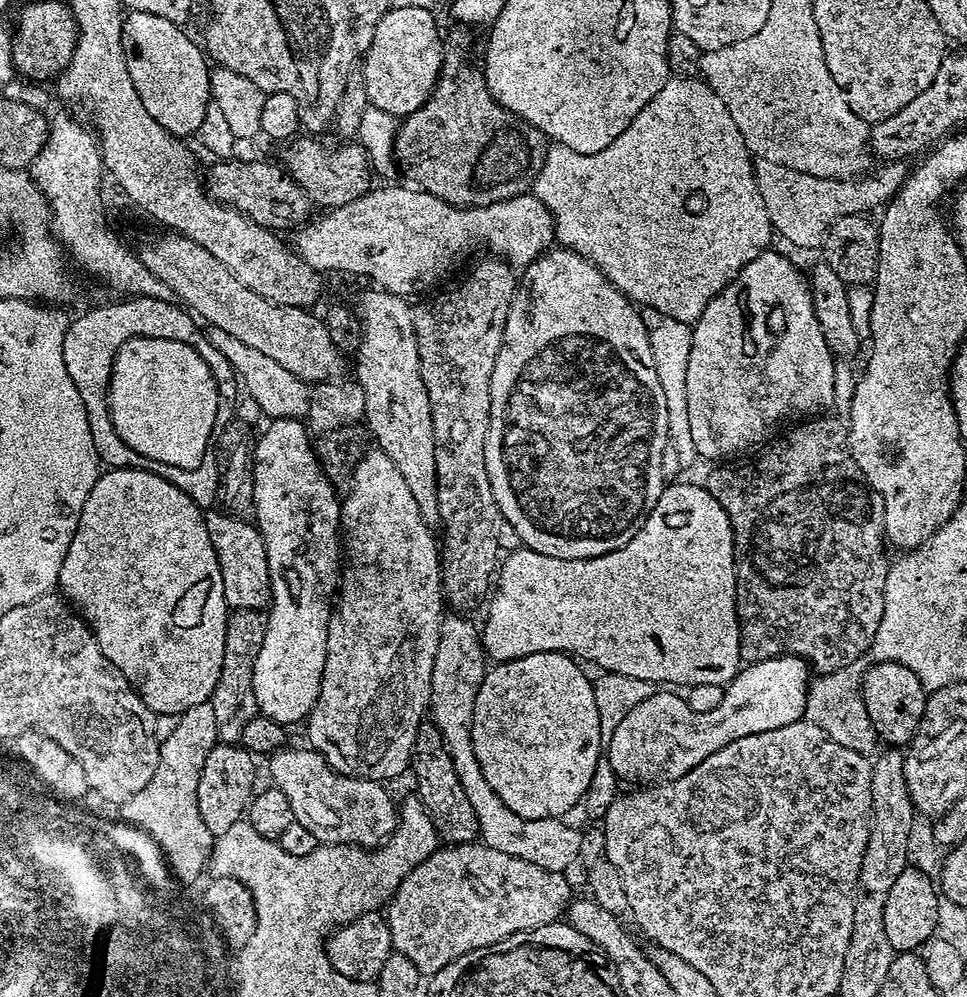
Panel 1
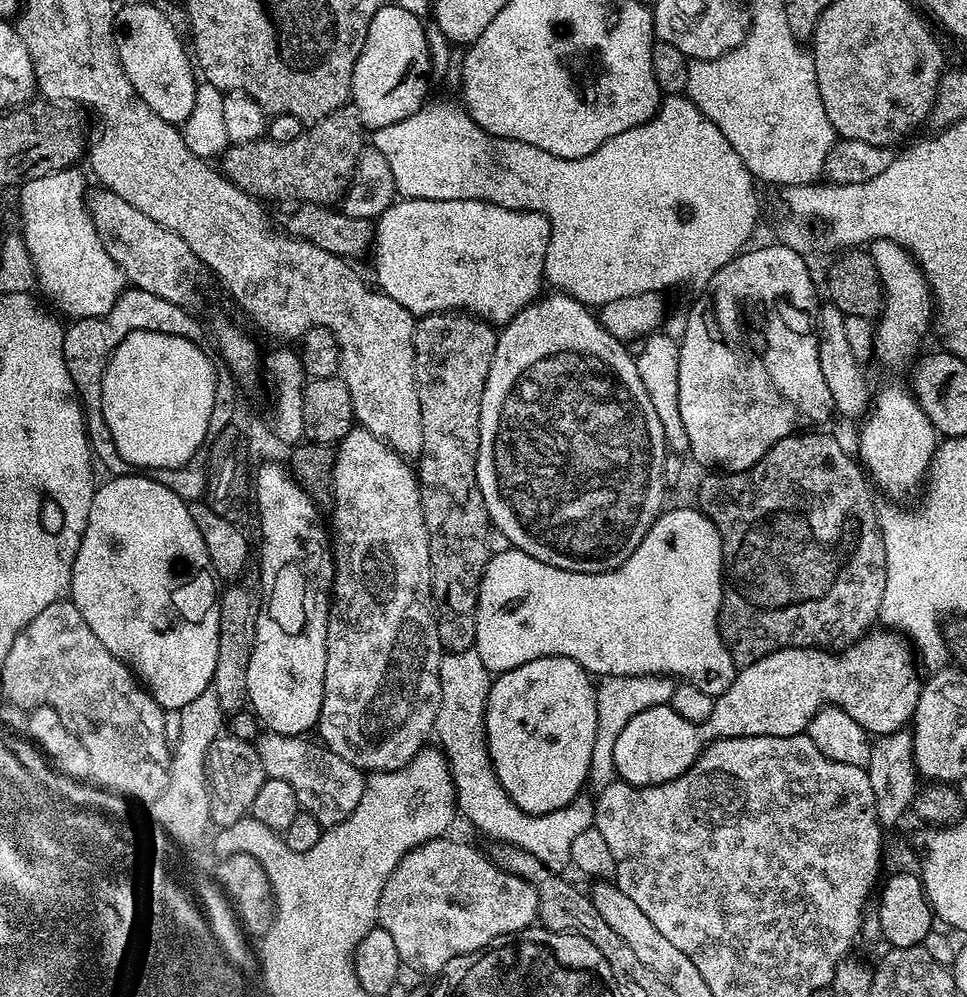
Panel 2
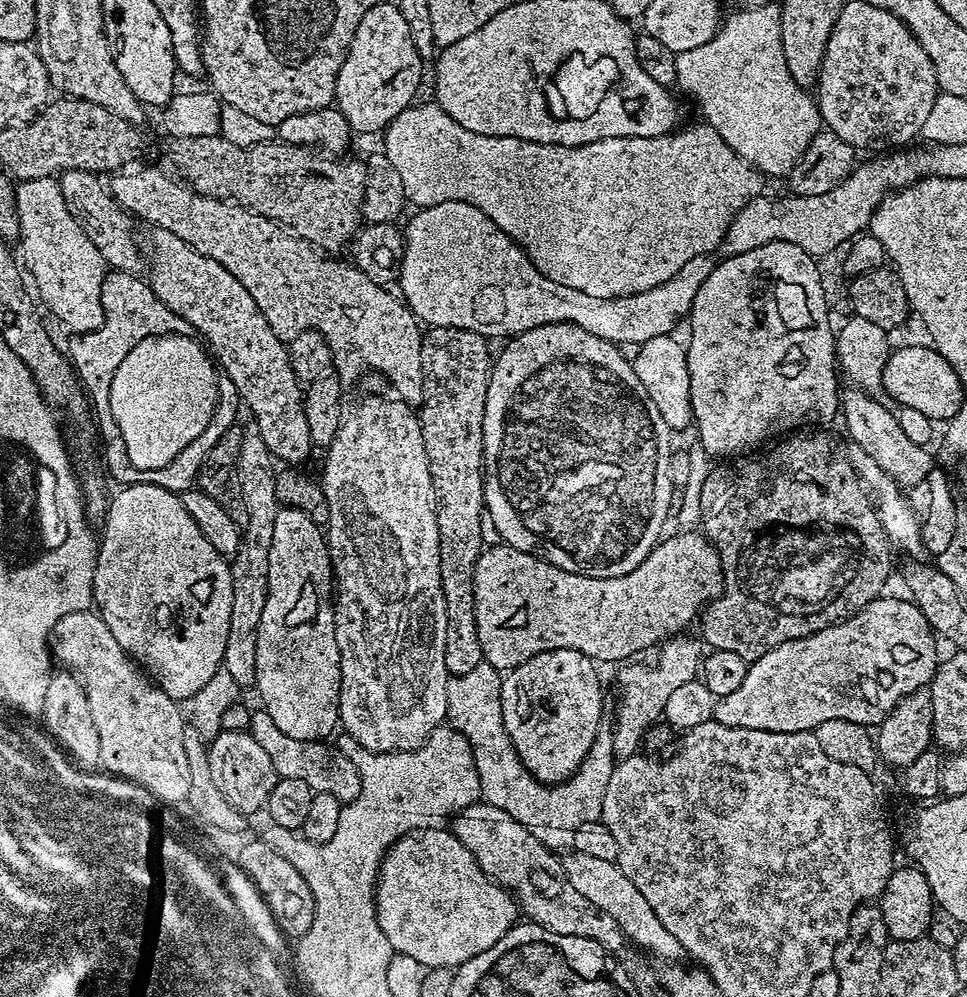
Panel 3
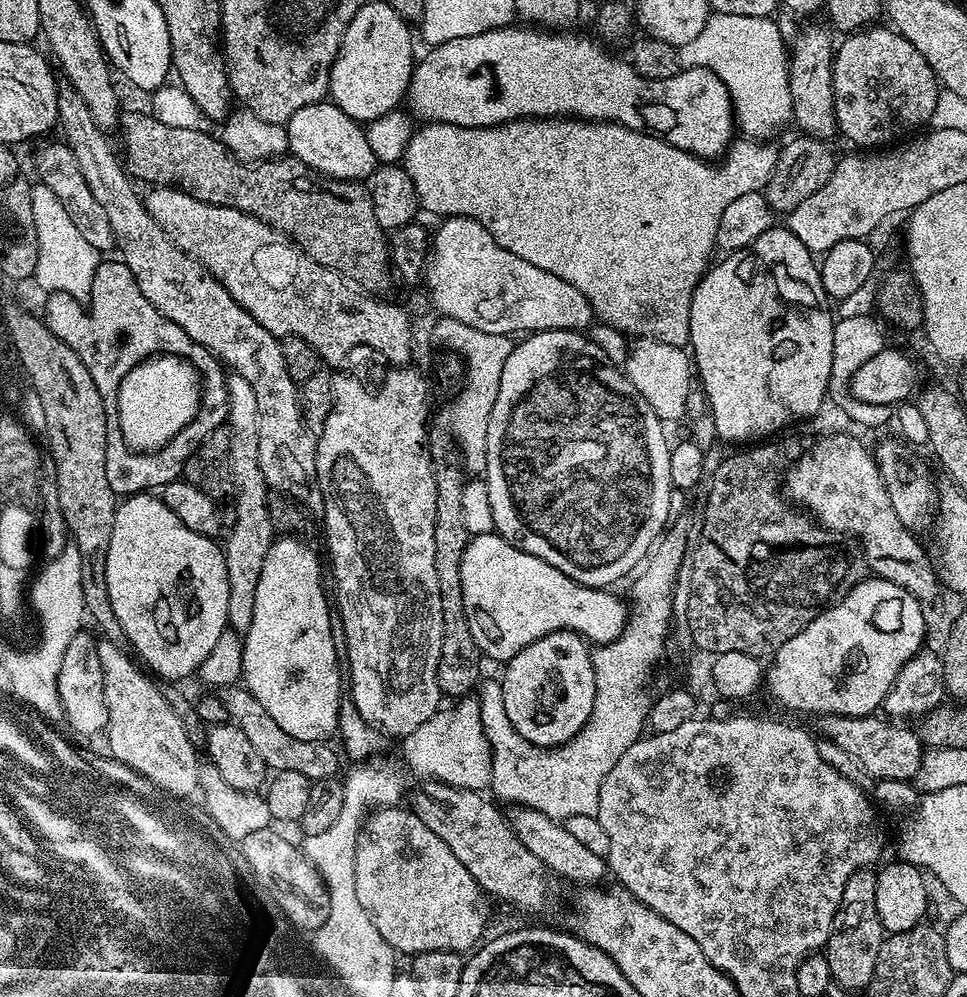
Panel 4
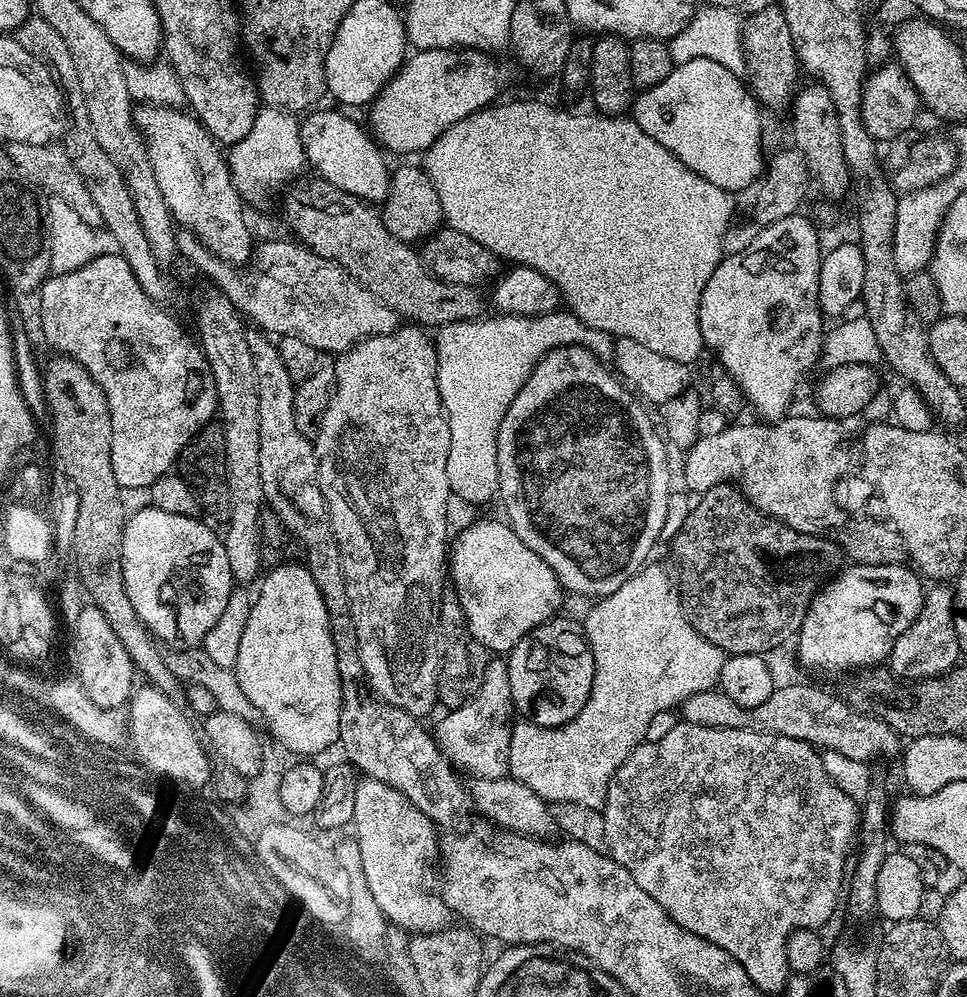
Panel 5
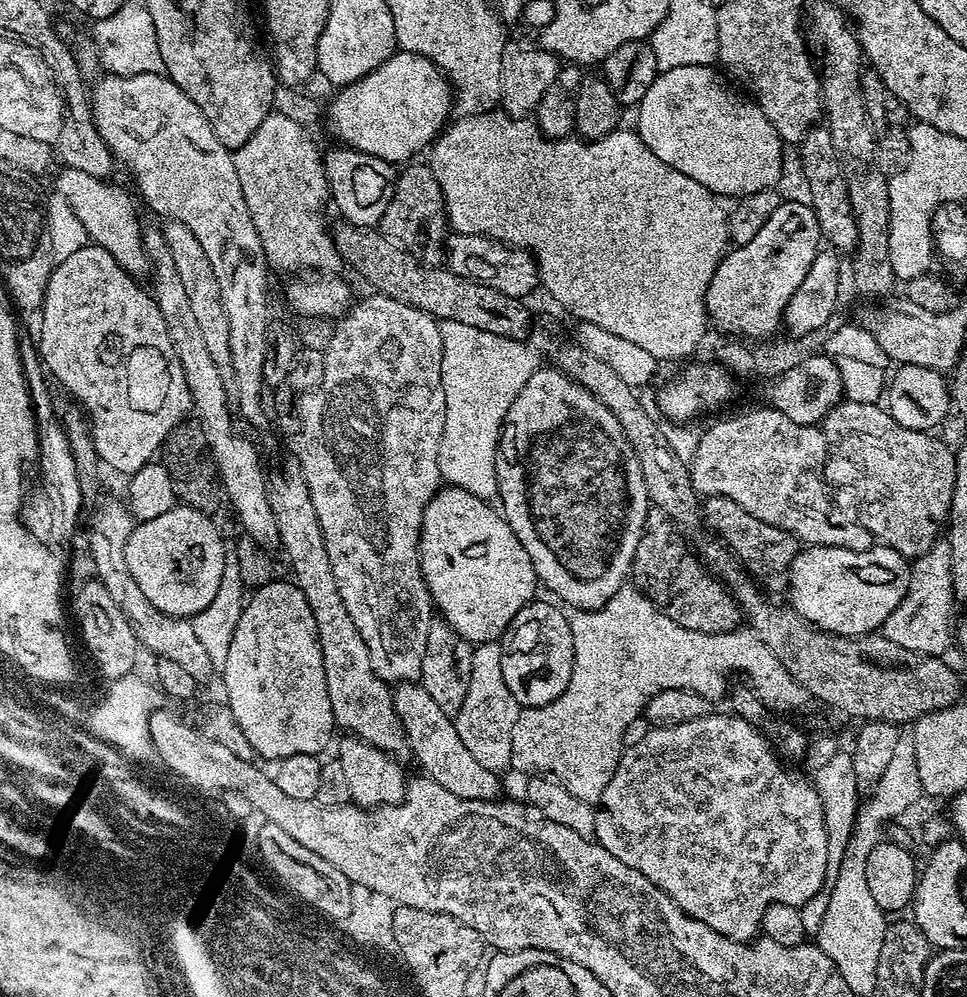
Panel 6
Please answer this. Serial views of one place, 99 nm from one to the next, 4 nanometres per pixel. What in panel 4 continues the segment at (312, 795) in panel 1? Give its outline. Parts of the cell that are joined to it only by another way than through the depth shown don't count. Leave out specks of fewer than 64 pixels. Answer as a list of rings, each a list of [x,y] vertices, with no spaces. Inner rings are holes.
[[[243,686],[225,687],[219,693],[219,697],[226,706],[229,721],[240,728],[242,734],[246,734],[246,738],[250,738],[250,746],[254,746],[254,750],[258,750],[258,754],[262,754],[262,762],[273,773],[302,774],[307,780],[313,782],[330,780],[337,775],[336,771],[340,768],[341,757],[338,752],[338,757],[336,757],[335,750],[330,746],[331,743],[303,740],[286,734],[286,730],[282,730],[282,726],[278,726],[278,722],[274,722],[274,718],[270,718],[270,714],[266,714],[266,710],[262,710],[262,702],[258,702],[258,698],[254,698],[254,694],[250,694],[248,689]]]

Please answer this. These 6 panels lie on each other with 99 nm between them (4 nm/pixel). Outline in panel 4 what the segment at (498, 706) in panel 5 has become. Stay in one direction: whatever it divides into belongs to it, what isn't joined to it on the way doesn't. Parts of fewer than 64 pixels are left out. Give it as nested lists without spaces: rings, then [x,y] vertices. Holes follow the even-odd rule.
[[[460,698],[453,708],[441,707],[418,730],[403,737],[404,756],[416,772],[452,788],[467,788],[480,792],[492,783],[492,748],[482,726],[480,700]]]

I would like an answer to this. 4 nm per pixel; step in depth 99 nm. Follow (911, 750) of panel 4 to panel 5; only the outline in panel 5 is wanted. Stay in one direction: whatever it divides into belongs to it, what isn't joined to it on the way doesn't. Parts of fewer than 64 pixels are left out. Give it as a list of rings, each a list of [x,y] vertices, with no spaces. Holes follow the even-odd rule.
[[[781,683],[758,706],[738,706],[723,690],[711,688],[690,694],[678,706],[678,716],[683,723],[730,730],[754,730],[758,734],[778,734],[782,738],[798,738],[824,752],[837,752],[846,758],[865,762],[880,760],[901,751],[902,740],[896,732],[869,712],[851,708],[843,695],[835,696],[816,684]]]

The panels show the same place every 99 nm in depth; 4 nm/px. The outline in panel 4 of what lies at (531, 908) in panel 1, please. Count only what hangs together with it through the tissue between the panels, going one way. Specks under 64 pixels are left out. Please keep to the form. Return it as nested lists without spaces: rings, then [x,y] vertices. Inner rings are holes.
[[[404,806],[375,809],[375,811],[369,815],[360,833],[360,841],[358,841],[354,847],[356,850],[354,876],[356,877],[355,885],[357,886],[358,902],[360,902],[368,912],[368,919],[371,926],[374,927],[377,937],[379,937],[381,941],[385,940],[383,943],[387,945],[387,947],[395,949],[395,951],[400,954],[403,954],[403,952],[408,952],[407,954],[415,954],[417,952],[458,952],[468,954],[485,939],[484,927],[488,924],[487,902],[489,903],[485,893],[476,885],[476,879],[472,877],[470,870],[466,870],[466,866],[462,866],[462,862],[458,862],[458,858],[454,858],[450,846],[446,846],[446,842],[442,842],[442,838],[438,838],[438,834],[433,834],[433,832],[416,817],[415,812]]]

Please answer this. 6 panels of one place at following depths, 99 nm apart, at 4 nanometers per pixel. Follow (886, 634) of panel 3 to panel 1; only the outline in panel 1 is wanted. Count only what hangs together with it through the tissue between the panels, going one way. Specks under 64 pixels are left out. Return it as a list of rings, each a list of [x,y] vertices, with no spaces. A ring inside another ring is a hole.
[[[775,656],[757,664],[741,667],[736,677],[724,688],[722,700],[709,713],[695,713],[683,695],[675,696],[672,690],[656,690],[644,701],[639,702],[622,719],[606,747],[606,757],[613,773],[621,781],[644,780],[640,782],[667,782],[682,778],[694,766],[706,762],[710,754],[718,754],[722,746],[738,742],[750,734],[762,734],[766,730],[778,730],[782,726],[797,723],[804,716],[808,704],[810,687],[810,668],[799,656]],[[877,663],[864,676],[862,701],[864,713],[868,716],[871,731],[888,746],[904,746],[911,740],[916,727],[924,717],[925,689],[920,686],[920,679],[908,668],[900,664]]]

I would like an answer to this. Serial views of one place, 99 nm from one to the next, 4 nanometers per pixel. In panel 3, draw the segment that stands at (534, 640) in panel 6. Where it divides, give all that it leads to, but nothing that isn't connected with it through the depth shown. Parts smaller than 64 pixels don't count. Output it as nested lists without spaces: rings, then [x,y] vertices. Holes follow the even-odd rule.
[[[563,648],[543,652],[522,662],[500,681],[500,713],[504,729],[516,751],[516,757],[541,784],[551,786],[567,779],[584,760],[596,733],[601,729],[602,696],[596,668],[597,665],[586,654]]]

